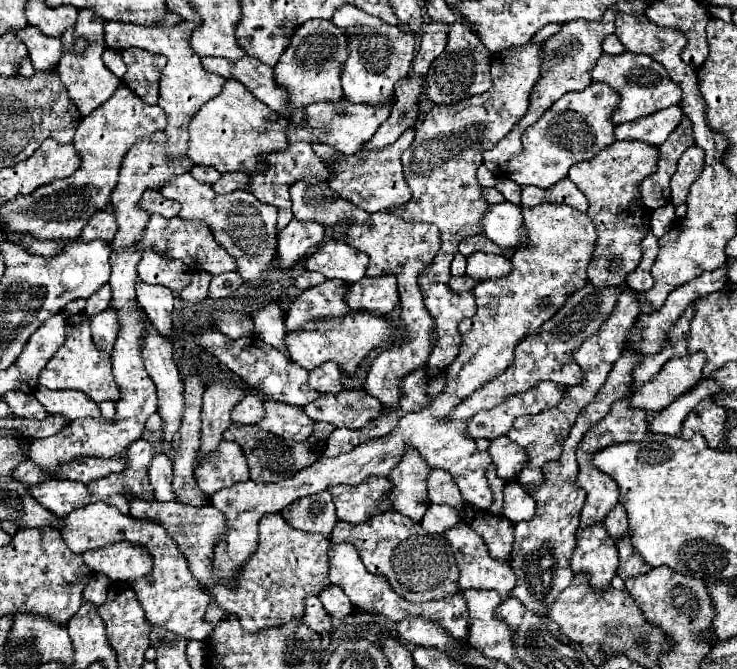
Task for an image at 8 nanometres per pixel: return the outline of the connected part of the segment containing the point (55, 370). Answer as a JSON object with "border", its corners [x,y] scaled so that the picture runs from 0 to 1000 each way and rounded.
{"border":[[[114,469],[95,472],[90,478],[90,511],[87,517],[71,532],[71,538],[62,544],[62,550],[54,556],[52,565],[54,577],[62,577],[68,583],[109,583],[117,592],[122,592],[130,604],[152,598],[160,598],[160,574],[155,571],[152,562],[152,544],[149,532],[144,526],[130,523],[125,502],[122,502],[122,487],[119,475]]]}

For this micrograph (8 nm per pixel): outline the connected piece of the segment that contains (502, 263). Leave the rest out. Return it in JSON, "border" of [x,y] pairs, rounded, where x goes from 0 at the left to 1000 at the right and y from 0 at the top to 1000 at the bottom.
{"border":[[[643,377],[640,383],[635,383],[632,413],[646,416],[646,419],[661,419],[687,413],[693,402],[692,387],[680,380]]]}

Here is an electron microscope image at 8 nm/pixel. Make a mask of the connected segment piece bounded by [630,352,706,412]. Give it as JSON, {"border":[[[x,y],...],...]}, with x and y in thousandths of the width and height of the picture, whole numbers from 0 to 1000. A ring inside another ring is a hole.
{"border":[[[953,526],[906,538],[885,568],[871,574],[871,580],[855,592],[855,607],[877,616],[901,613],[950,571],[955,544],[958,532]]]}

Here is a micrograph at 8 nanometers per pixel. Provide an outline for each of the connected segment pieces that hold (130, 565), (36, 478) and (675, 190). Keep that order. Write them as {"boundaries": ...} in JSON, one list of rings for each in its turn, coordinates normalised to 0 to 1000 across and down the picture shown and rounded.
{"boundaries":[[[[149,813],[149,819],[128,819],[128,825],[114,828],[114,840],[119,843],[122,852],[138,855],[149,867],[160,867],[160,870],[176,870],[193,864],[198,861],[198,855],[204,855],[204,849],[209,849],[204,831],[198,831],[193,819],[182,819],[179,813]]],[[[33,688],[33,691],[16,706],[16,712],[19,712],[22,717],[33,720],[33,723],[41,723],[41,726],[54,723],[57,717],[65,717],[65,714],[68,714],[65,709],[60,709],[57,703],[52,703],[41,688]]],[[[944,215],[928,224],[928,230],[920,239],[920,251],[909,269],[909,284],[912,284],[912,305],[928,305],[936,275],[947,266],[955,248],[955,227]]]]}

